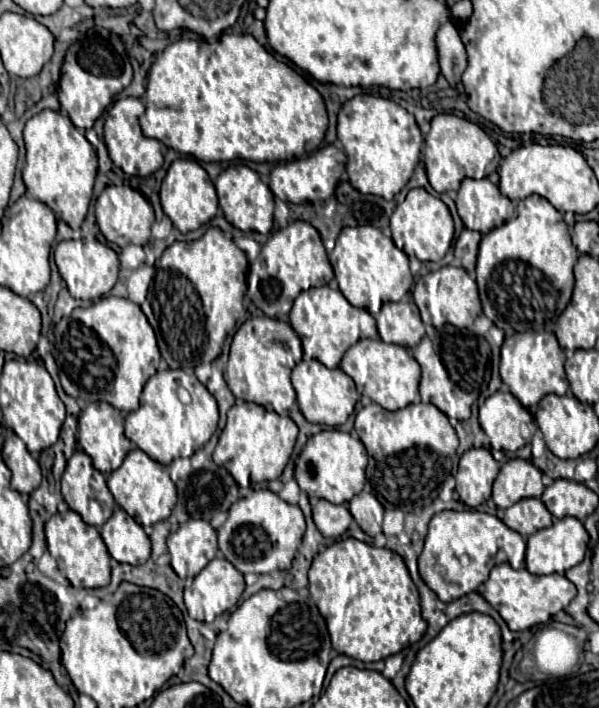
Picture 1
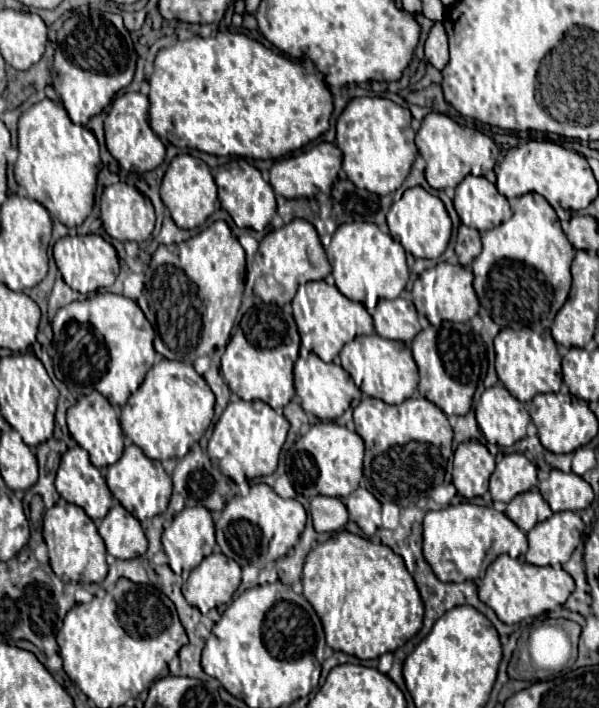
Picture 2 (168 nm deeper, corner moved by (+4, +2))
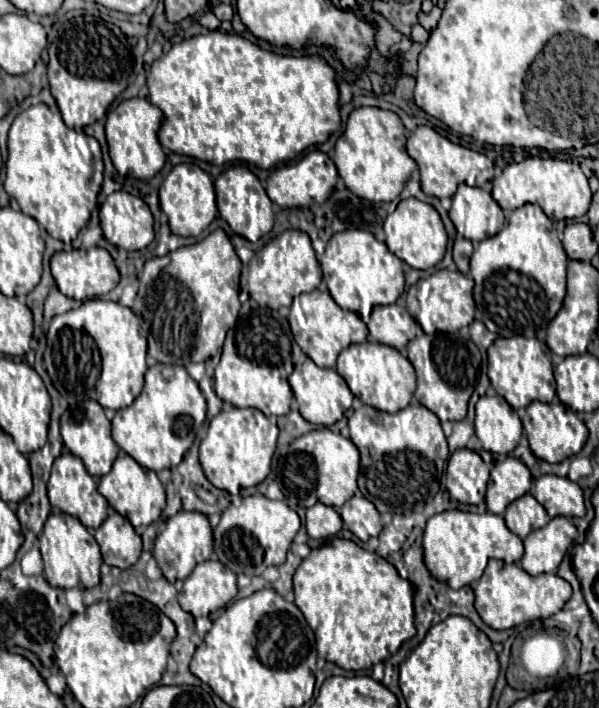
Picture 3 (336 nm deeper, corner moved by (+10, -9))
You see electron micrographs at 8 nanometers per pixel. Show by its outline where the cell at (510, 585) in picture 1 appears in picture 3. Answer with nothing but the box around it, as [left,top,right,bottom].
[474,560,572,630]

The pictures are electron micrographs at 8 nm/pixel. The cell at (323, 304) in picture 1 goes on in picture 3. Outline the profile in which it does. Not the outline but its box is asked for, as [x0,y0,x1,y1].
[288,290,354,368]

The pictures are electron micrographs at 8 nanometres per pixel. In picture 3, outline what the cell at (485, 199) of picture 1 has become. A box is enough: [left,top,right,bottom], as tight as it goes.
[448,184,504,244]

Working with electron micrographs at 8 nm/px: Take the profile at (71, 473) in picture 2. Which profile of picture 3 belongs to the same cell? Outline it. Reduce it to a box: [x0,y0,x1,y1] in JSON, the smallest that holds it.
[48,454,108,528]

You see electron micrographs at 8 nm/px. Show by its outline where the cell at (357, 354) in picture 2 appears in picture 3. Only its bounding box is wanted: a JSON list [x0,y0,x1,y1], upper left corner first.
[338,342,416,412]

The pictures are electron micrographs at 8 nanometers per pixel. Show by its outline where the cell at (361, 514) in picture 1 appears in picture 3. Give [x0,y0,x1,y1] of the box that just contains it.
[340,494,380,542]

